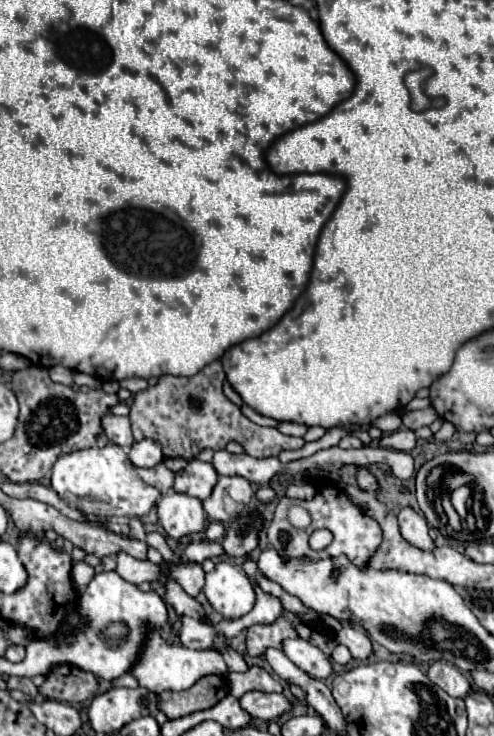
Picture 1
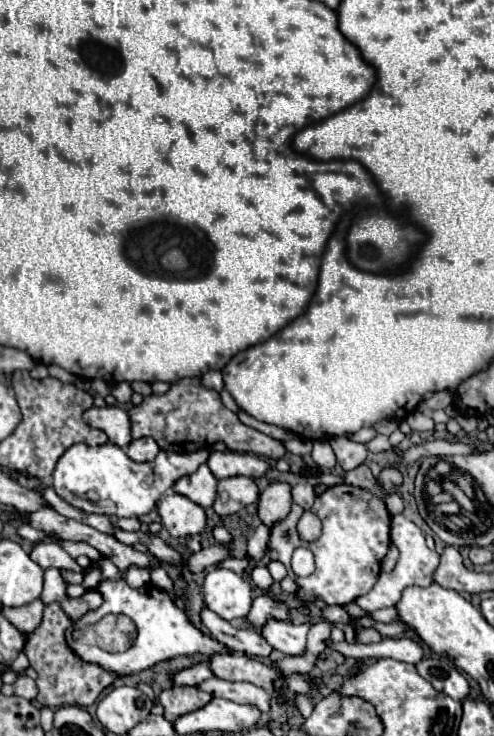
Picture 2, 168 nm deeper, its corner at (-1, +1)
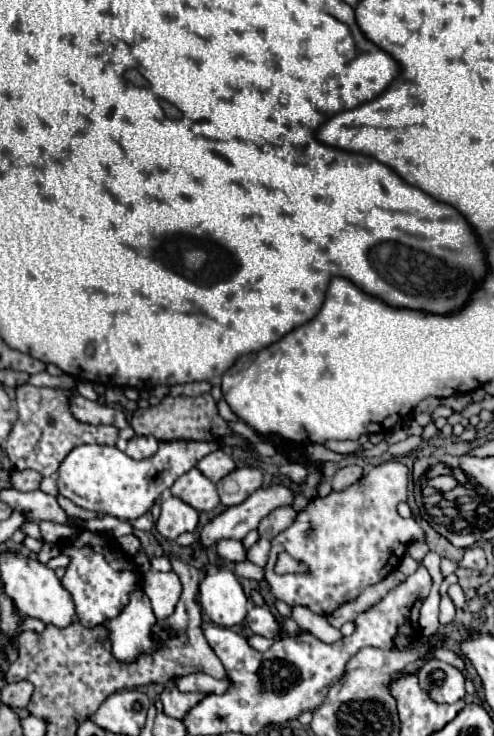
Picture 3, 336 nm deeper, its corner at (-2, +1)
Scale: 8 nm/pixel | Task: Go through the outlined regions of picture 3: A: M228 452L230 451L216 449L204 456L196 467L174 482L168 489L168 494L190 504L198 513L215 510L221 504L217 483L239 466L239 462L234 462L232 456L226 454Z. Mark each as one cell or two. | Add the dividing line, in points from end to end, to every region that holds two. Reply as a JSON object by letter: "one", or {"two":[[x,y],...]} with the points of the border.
{"A":{"two":[[194,467],[197,467],[216,484]]}}

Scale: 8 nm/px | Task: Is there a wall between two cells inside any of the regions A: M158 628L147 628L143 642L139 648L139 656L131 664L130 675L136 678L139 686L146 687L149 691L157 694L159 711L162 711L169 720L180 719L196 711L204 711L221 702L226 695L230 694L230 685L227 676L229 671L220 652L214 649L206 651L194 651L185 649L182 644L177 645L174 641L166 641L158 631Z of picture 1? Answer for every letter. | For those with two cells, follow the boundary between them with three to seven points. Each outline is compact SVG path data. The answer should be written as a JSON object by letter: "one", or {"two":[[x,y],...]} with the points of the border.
{"A":{"two":[[226,676],[219,672],[203,674],[183,690],[166,689],[157,694]]}}

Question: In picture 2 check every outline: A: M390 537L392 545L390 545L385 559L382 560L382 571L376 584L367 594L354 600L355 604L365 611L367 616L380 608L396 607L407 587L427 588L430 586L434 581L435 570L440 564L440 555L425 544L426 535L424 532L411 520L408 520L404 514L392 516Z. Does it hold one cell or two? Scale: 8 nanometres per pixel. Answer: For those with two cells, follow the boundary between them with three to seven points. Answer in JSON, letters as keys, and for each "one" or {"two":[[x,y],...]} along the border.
{"A":{"two":[[392,545],[398,549],[398,559],[390,571],[382,571]]}}

